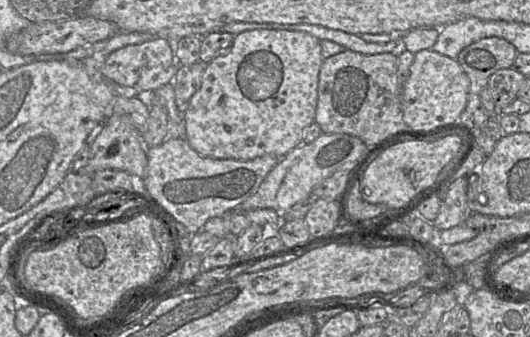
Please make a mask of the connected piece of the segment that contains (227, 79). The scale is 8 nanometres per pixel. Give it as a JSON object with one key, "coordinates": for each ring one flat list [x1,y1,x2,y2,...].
{"coordinates":[[252,30,236,35,230,47,207,64,201,86,182,114,182,136,206,157,235,160,264,155,284,157,303,143,306,128,315,121,323,61,321,41,306,32]]}

